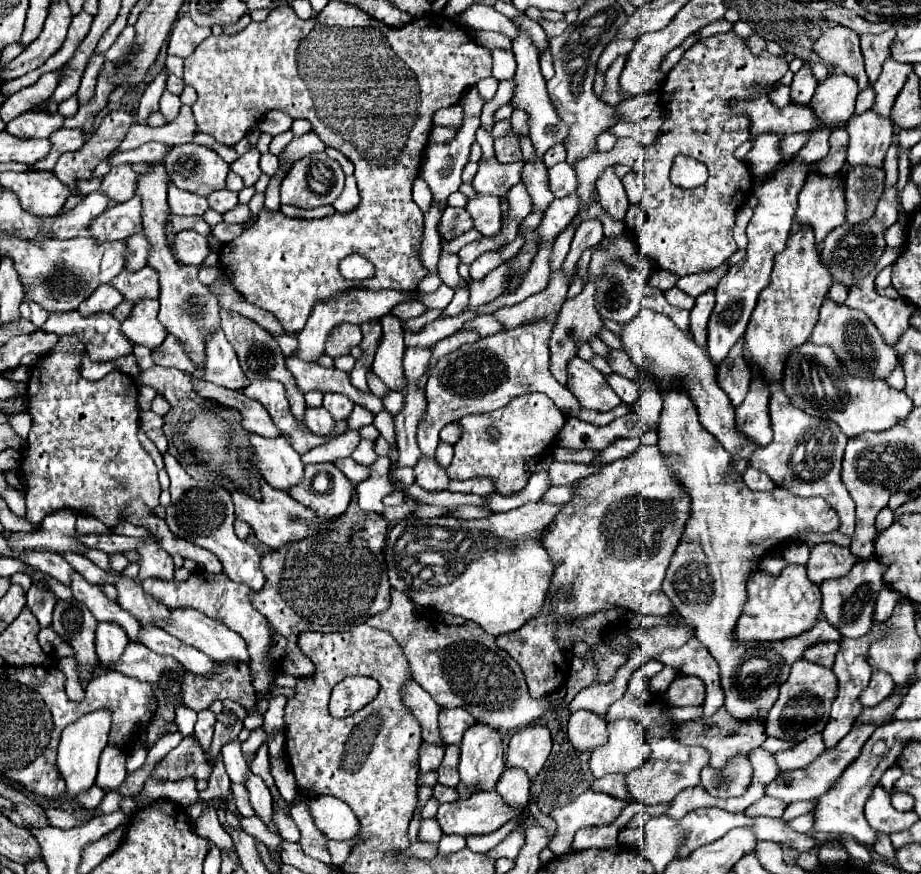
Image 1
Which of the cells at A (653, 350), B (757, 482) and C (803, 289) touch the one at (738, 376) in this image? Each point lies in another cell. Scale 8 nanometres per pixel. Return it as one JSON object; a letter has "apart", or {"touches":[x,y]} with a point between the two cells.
{"A":{"touches":[723,389]},"B":"apart","C":{"touches":[745,355]}}

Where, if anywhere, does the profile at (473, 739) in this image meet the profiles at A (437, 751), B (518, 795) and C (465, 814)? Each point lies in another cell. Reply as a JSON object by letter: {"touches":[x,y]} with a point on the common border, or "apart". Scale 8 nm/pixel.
{"A":"apart","B":{"touches":[498,777]},"C":{"touches":[485,790]}}

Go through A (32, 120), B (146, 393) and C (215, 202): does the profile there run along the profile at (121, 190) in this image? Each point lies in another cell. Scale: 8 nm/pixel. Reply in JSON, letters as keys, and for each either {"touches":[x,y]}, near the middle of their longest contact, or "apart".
{"A":"apart","B":"apart","C":"apart"}

